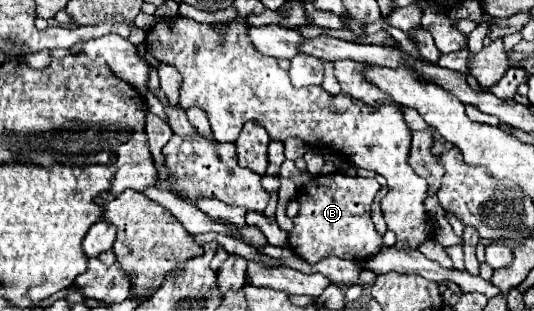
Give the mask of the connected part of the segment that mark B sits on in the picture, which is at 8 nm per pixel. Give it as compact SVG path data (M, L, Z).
M342 172L328 176L320 174L310 184L300 186L296 194L300 210L294 216L294 228L288 234L290 250L308 264L316 264L328 256L346 258L352 262L374 256L380 246L380 234L374 230L370 206L378 190L380 184L376 178L344 176Z

